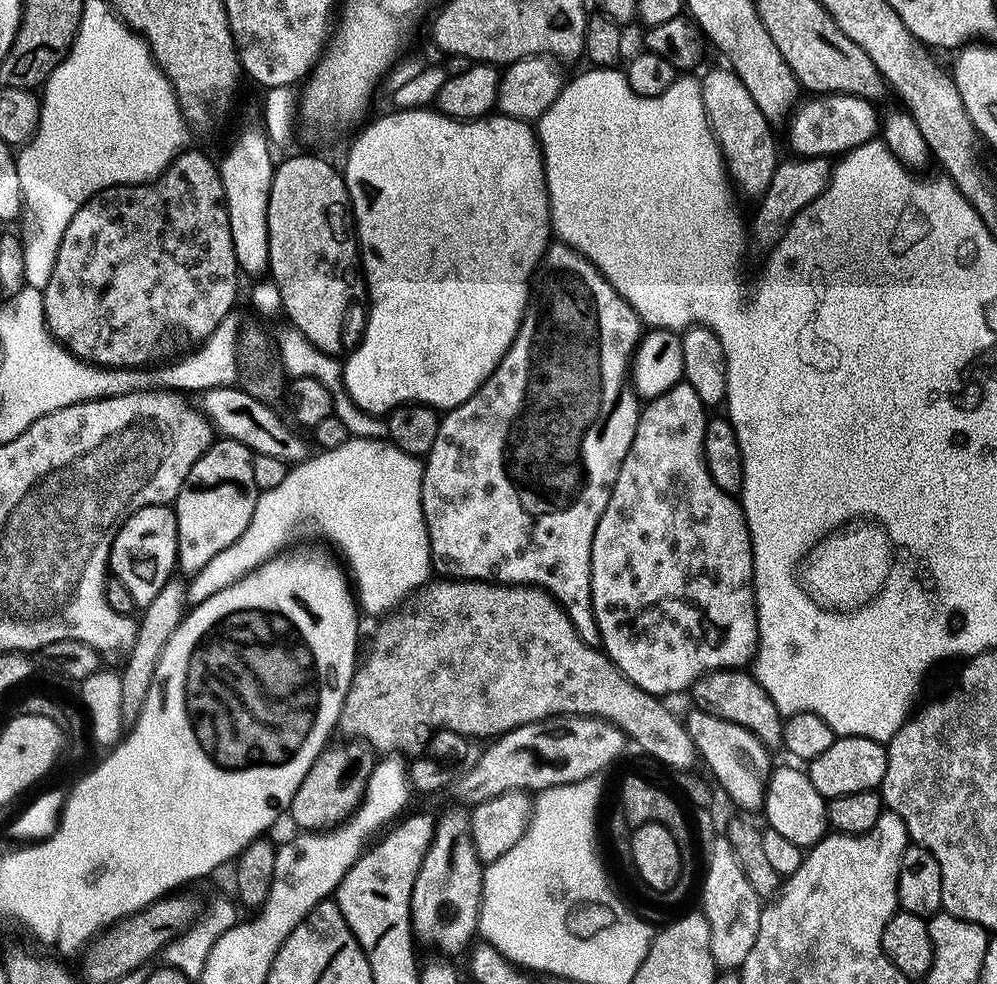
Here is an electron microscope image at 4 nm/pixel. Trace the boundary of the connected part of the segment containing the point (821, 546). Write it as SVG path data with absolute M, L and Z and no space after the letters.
M874 524L845 526L827 534L803 557L800 581L816 604L849 611L868 603L883 586L891 568L892 547L882 528Z

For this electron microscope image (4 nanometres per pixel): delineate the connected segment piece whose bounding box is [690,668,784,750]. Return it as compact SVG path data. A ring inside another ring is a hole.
M721 668L705 672L690 689L690 696L696 699L695 707L702 712L722 718L726 722L734 722L756 735L764 747L769 750L779 749L784 743L784 720L774 706L770 694L762 690L755 675L748 670Z

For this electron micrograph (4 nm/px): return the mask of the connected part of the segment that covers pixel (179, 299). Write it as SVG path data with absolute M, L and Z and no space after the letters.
M185 150L178 153L168 163L168 169L155 180L146 184L119 184L113 188L94 194L70 218L66 230L60 239L58 254L54 258L54 266L50 270L50 282L42 289L44 293L44 317L52 337L67 348L73 356L83 360L85 364L95 364L102 368L142 368L153 363L155 356L164 352L164 339L168 332L177 332L188 340L203 342L226 317L233 315L232 307L236 304L236 255L234 254L234 238L230 238L230 218L228 207L224 201L224 187L220 177L220 169L215 159L211 160L204 152Z

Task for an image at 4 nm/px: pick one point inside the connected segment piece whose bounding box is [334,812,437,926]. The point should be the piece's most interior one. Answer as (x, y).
(379, 886)

